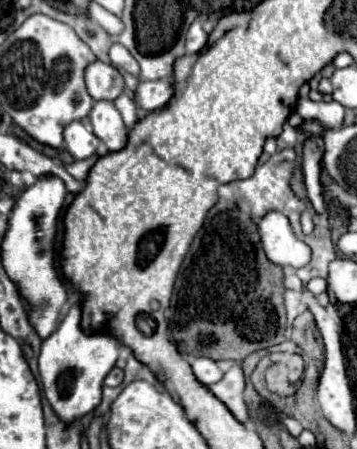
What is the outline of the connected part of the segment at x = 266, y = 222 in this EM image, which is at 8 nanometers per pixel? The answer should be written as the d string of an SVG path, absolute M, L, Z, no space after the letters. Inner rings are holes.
M269 211L257 221L261 245L269 261L281 267L303 267L311 261L311 249L301 241L281 211Z

